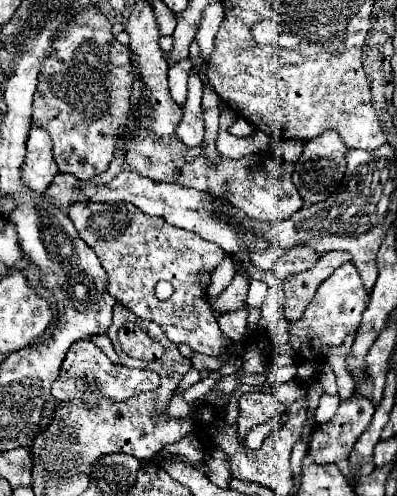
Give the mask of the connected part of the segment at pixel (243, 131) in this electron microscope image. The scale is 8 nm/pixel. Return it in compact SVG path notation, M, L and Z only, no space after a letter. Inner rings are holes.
M236 118L236 120L230 124L228 131L237 137L252 136L252 134L254 134L254 128L252 128L246 120L242 120L242 118Z

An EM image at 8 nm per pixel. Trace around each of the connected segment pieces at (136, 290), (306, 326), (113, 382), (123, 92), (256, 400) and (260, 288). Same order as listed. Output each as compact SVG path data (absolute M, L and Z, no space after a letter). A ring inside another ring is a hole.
M76 202L70 204L68 216L74 222L80 238L96 252L96 256L102 262L102 268L108 272L108 292L112 298L122 302L128 310L132 310L142 320L152 320L162 326L164 334L172 342L184 342L194 352L216 356L216 358L230 358L230 346L232 340L222 334L222 330L216 324L214 312L208 308L206 302L206 290L198 286L198 272L206 270L212 272L224 258L224 252L200 236L180 230L176 226L170 226L166 220L160 220L160 216L146 216L132 204L96 204L96 202ZM158 280L168 280L174 286L174 294L168 300L158 300L154 296L154 288Z
M350 262L338 266L334 274L320 284L304 316L298 322L290 322L292 354L298 354L300 360L310 360L310 362L316 362L316 358L322 360L324 348L340 346L348 334L354 334L358 330L360 318L368 306L368 300L370 296L362 286L358 270Z
M82 340L78 344L74 344L64 362L62 362L62 370L60 376L56 378L56 382L52 384L52 396L58 402L68 402L68 400L78 400L88 404L90 408L96 406L96 400L100 400L100 396L108 398L108 400L116 400L116 402L124 402L132 396L138 396L142 392L148 390L156 390L160 386L160 378L156 372L148 372L148 370L138 370L138 368L126 368L126 366L118 366L112 364L108 360L108 356L90 340Z
M94 4L76 14L52 44L52 56L44 60L40 84L34 92L34 124L50 132L58 170L80 180L102 174L114 152L114 136L124 126L130 112L134 84L128 48L110 32L112 24Z
M248 392L238 400L238 420L236 420L236 428L238 428L238 438L240 444L244 444L246 434L250 432L250 428L264 424L270 418L279 414L278 400L274 394L266 394L266 392Z
M252 280L252 282L250 282L250 290L248 290L248 304L260 308L260 306L264 304L264 300L266 300L266 294L268 294L266 282L262 282L262 280Z

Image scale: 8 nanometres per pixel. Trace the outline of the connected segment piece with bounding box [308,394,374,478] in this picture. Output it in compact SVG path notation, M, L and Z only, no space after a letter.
M350 396L348 400L342 400L342 404L338 406L335 416L325 424L319 424L312 430L312 440L308 444L308 454L312 456L312 460L316 464L336 464L340 468L340 472L350 478L352 476L352 468L348 468L348 456L350 450L354 448L354 442L358 440L358 436L366 430L366 426L370 424L374 414L374 404L364 398L364 396Z

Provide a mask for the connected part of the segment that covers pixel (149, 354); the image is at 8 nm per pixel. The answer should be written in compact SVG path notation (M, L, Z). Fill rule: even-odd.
M126 324L120 334L120 344L122 344L122 350L132 356L132 358L140 358L140 360L152 361L156 358L160 358L164 354L162 346L152 340L140 326L136 324Z

